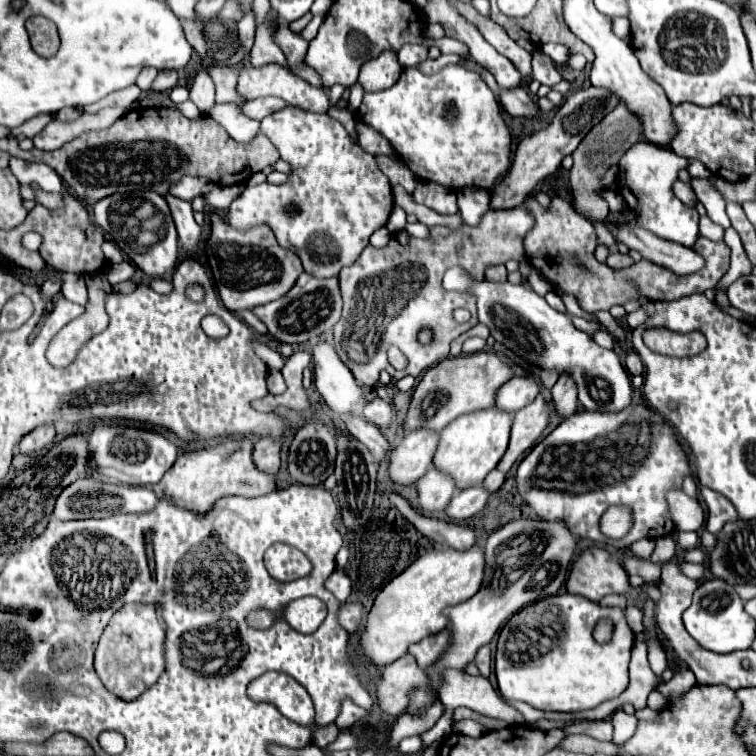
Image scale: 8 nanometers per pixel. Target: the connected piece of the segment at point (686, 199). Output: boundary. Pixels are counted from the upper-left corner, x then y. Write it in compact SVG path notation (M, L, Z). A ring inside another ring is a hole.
M677 179L677 181L673 183L673 193L675 193L685 205L691 205L691 207L693 207L695 201L697 201L697 197L695 197L691 185L685 183L685 181L681 181L681 179Z

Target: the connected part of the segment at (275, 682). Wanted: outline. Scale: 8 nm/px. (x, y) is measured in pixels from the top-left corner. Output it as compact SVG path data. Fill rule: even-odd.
M269 671L249 683L247 693L255 701L269 701L277 705L277 709L289 717L291 721L311 725L313 723L313 703L309 693L289 675Z

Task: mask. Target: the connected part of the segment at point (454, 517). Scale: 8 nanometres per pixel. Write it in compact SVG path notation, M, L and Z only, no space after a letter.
M481 485L469 487L465 491L457 491L453 495L453 501L447 505L445 513L451 521L465 521L485 507L487 497L489 497L489 493Z

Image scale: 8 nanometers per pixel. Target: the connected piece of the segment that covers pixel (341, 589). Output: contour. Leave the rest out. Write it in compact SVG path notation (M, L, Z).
M336 568L325 581L325 588L340 602L345 602L351 593L351 579L341 569Z

